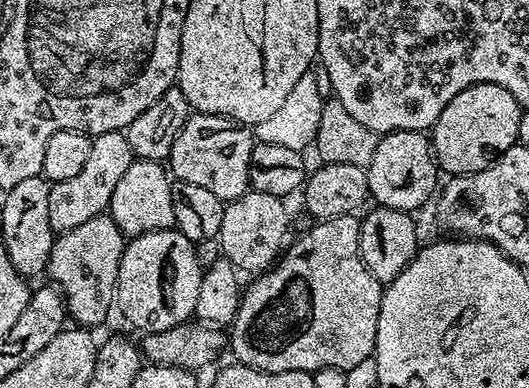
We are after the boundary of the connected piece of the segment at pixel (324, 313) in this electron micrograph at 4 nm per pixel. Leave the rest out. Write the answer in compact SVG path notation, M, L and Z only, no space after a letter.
M355 215L339 216L329 220L321 220L311 225L309 232L304 232L296 241L293 239L287 245L286 251L277 259L275 265L266 272L261 272L255 277L252 285L243 289L240 297L240 305L236 311L236 317L230 325L230 352L239 363L257 368L263 372L317 372L323 368L343 368L353 370L359 364L364 364L373 359L376 351L376 335L378 334L378 314L382 310L382 298L385 285L381 284L366 266L360 257L360 220Z

